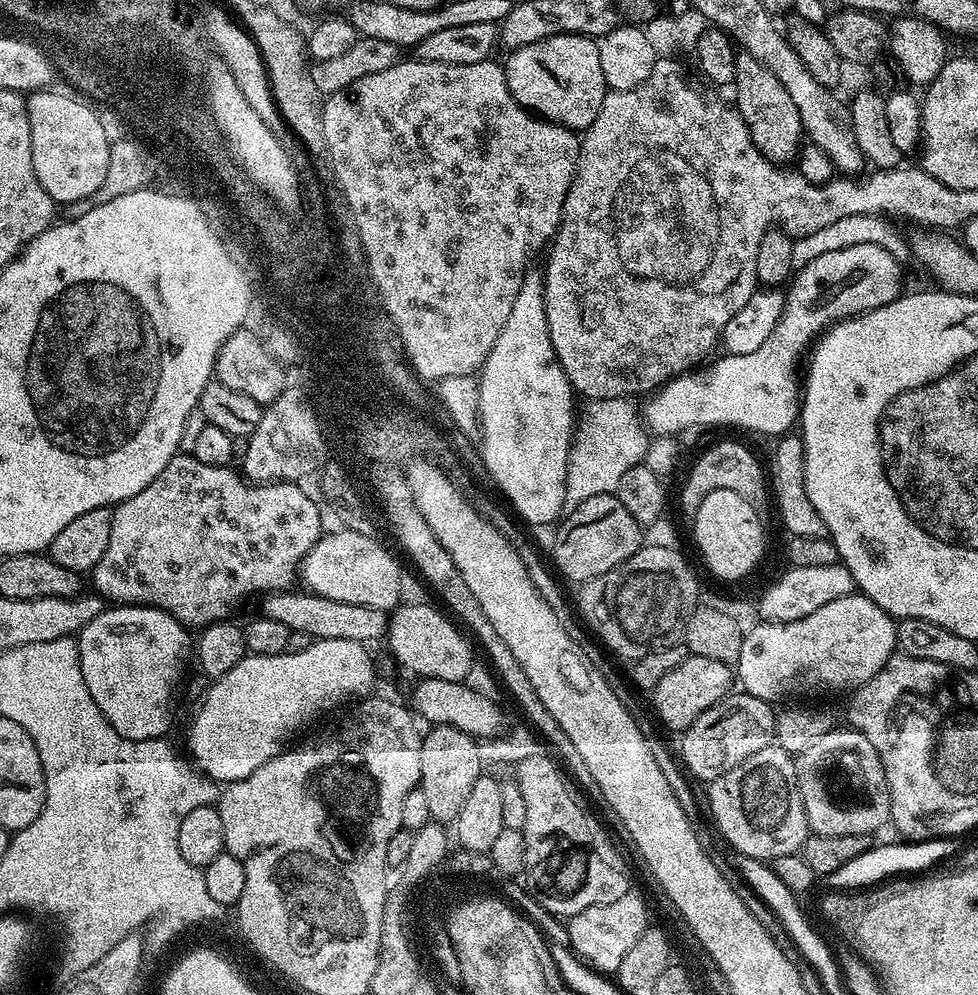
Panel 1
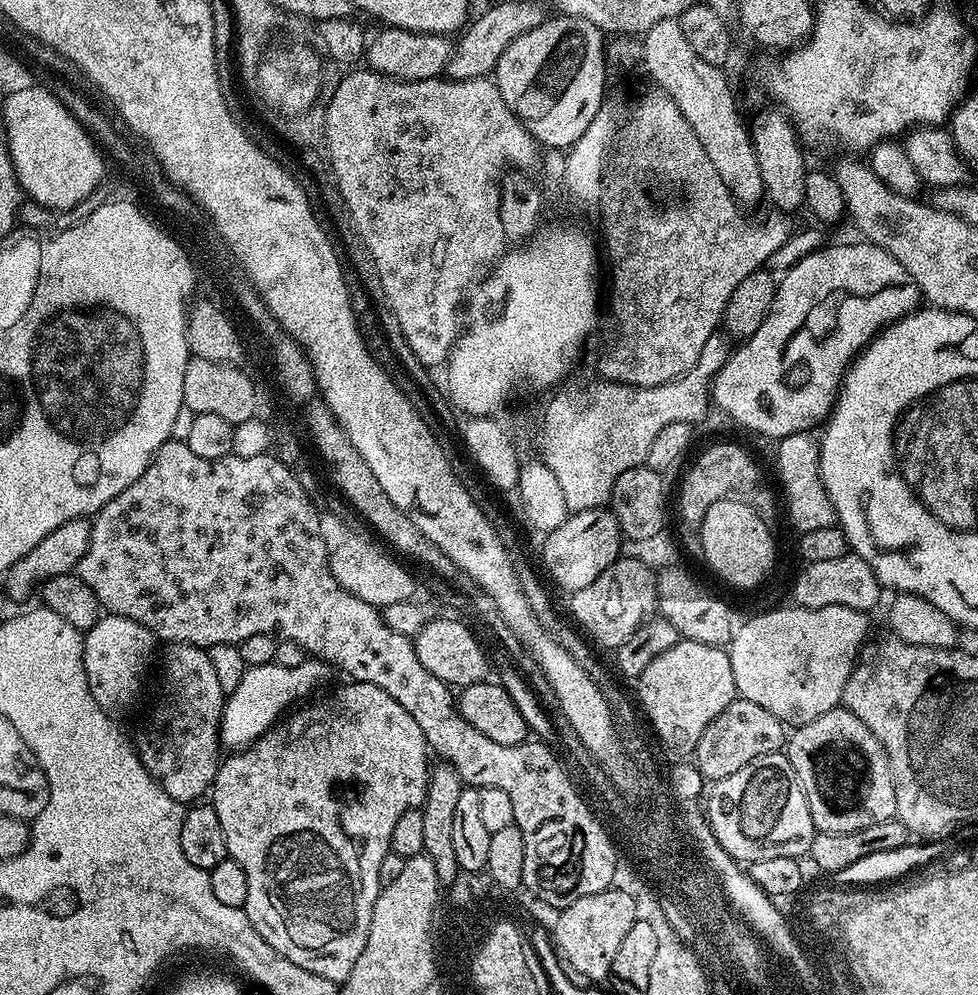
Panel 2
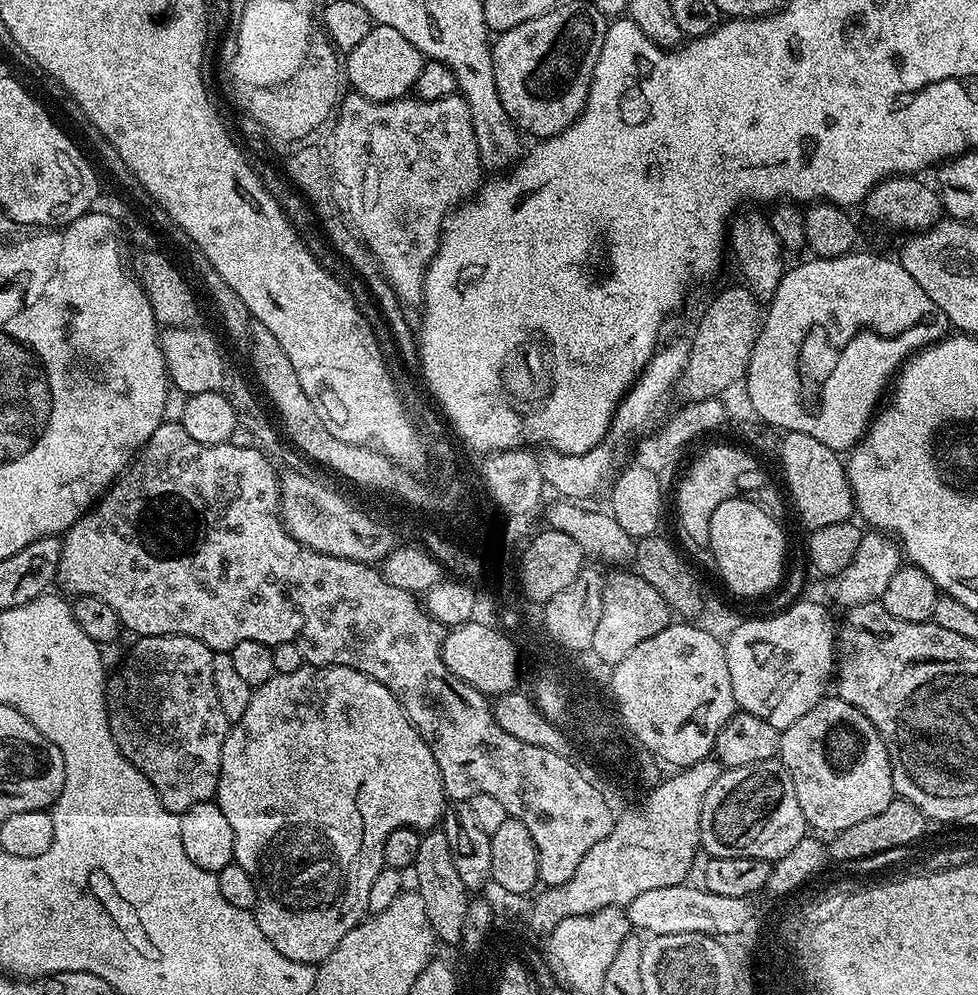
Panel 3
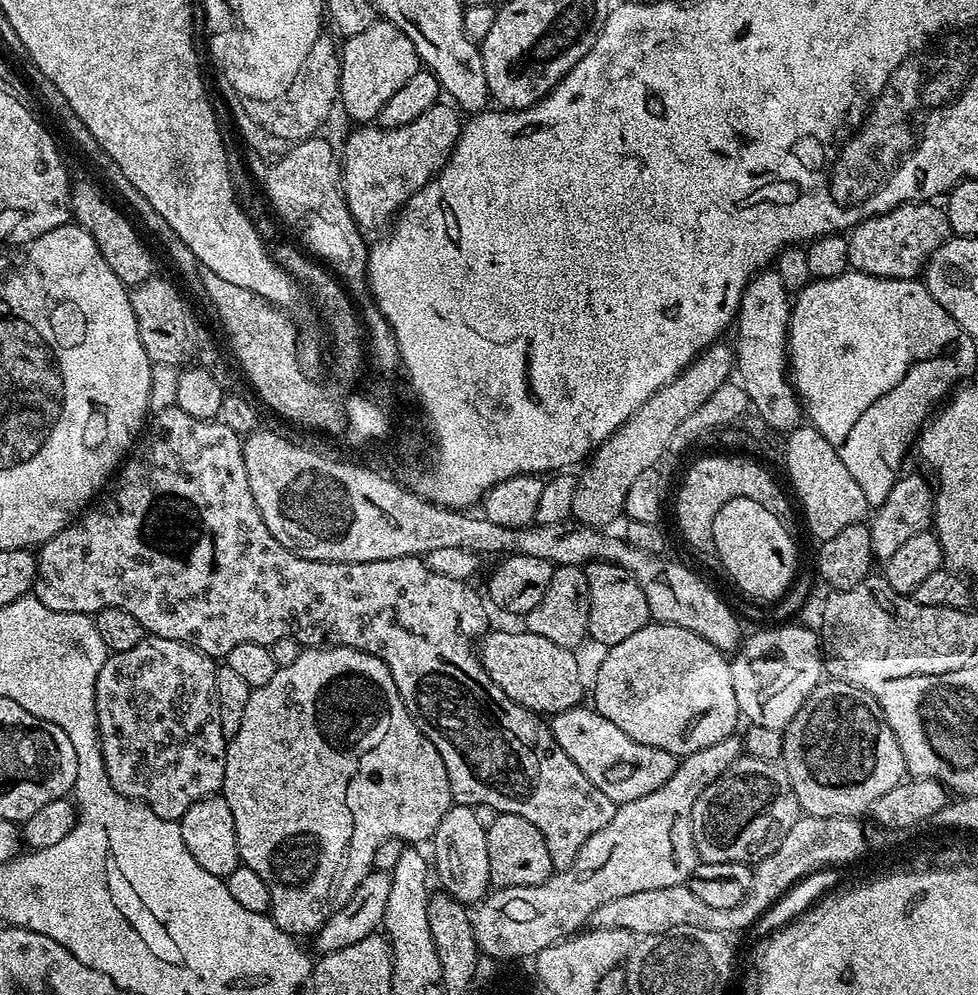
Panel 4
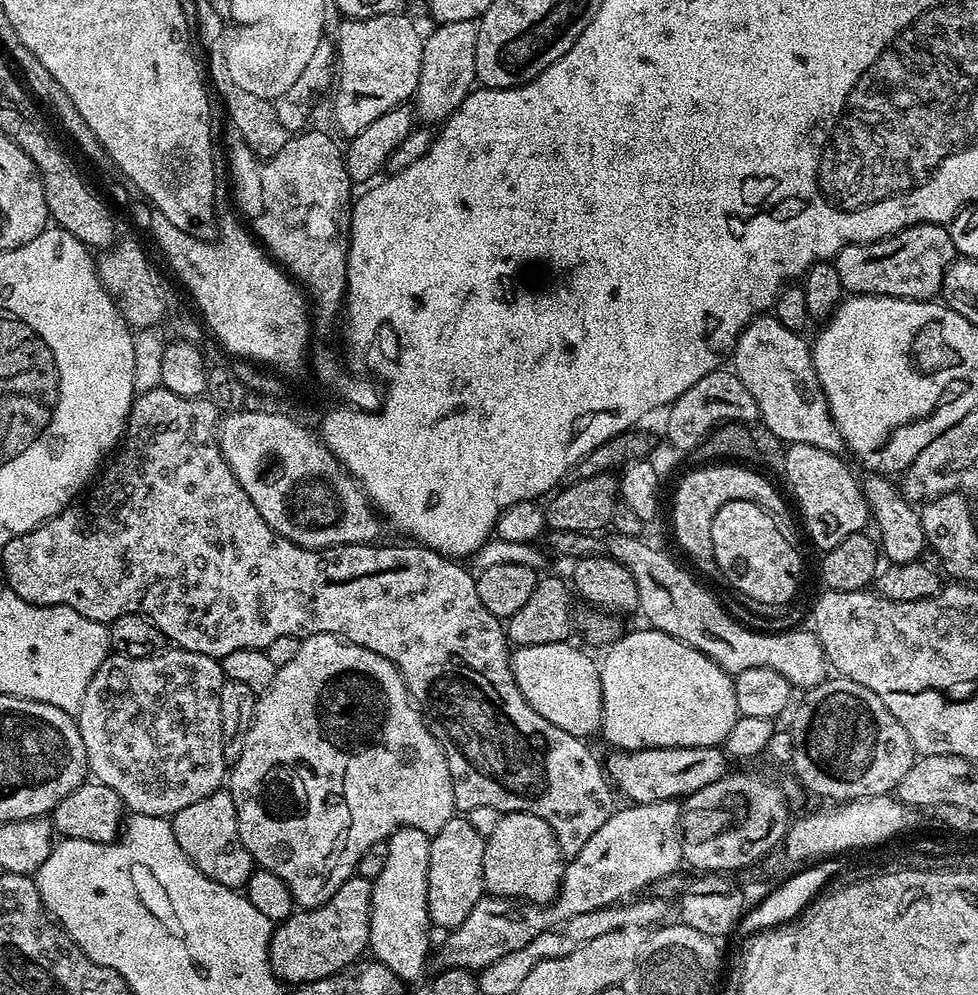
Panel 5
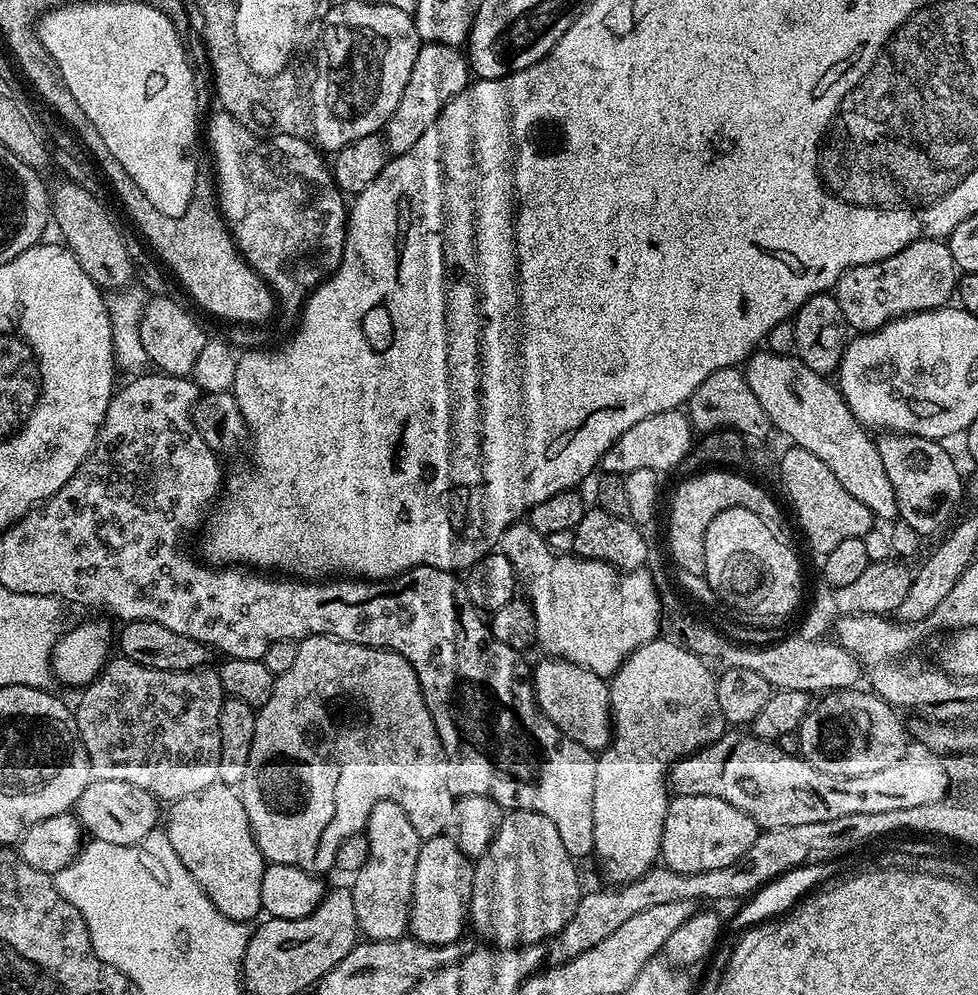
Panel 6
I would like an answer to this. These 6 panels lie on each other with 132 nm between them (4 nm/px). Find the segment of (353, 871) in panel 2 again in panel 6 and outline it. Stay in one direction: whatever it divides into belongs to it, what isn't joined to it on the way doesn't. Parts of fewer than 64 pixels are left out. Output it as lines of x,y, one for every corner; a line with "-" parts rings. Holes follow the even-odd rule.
307,636
305,640
299,641
294,666
290,666
286,674
273,679
270,698
266,698
266,702
256,713
250,762
246,762
246,778
242,778
238,791
242,798
242,806
246,806
246,818
252,827
254,842
264,855
265,861
268,864
298,866
313,874
325,874
324,872
328,871
331,873
335,869
338,846
342,846
346,838
367,829
370,810
374,810
374,806
383,800
398,802
398,806
406,810
410,826
414,826
414,830
418,830
418,834
424,840
445,835
454,820
454,797
448,781
448,759
438,738
434,718
426,706
424,696
420,693
420,683
410,662
406,662
402,654
391,652
389,648
351,644
345,640
335,640
332,636

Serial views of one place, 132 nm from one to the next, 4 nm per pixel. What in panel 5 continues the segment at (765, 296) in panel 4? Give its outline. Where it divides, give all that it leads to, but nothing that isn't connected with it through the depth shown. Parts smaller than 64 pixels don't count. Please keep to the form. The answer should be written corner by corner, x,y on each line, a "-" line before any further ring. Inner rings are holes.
773,314
754,316
736,340
736,346
730,353
730,368
736,373
742,386
746,386
746,390
750,390
750,398
754,398
754,402
758,402
759,423
765,424
778,439
784,441
785,445
818,446
818,450
840,454
845,451
844,439
830,414
824,391
816,377
809,341
807,339
804,341
803,338
801,333
782,326
782,322

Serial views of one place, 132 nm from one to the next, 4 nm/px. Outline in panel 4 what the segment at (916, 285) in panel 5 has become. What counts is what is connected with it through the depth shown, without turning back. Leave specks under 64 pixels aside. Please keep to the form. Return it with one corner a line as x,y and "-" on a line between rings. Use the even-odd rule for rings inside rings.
936,202
903,204
856,225
847,233
849,269
878,278
917,279
934,250
950,238
947,211
938,205

